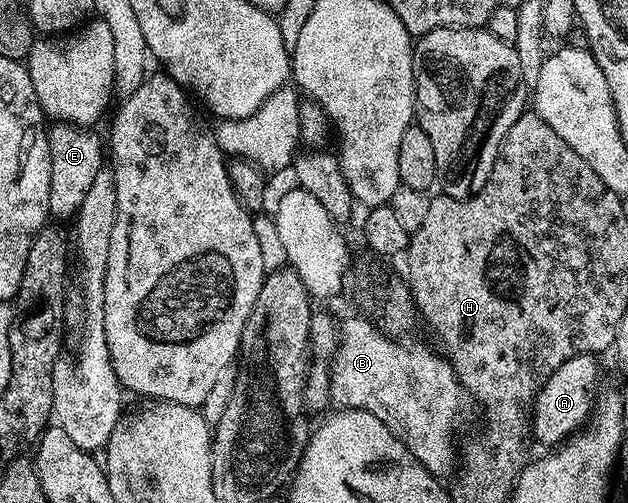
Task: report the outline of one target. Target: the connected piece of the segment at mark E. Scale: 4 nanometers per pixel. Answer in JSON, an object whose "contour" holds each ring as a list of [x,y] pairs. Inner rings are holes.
{"contour":[[[56,124],[48,130],[48,147],[50,148],[50,200],[48,212],[53,219],[71,219],[80,211],[82,200],[86,200],[86,192],[90,192],[90,184],[94,184],[94,176],[106,166],[106,146],[92,128]]]}

